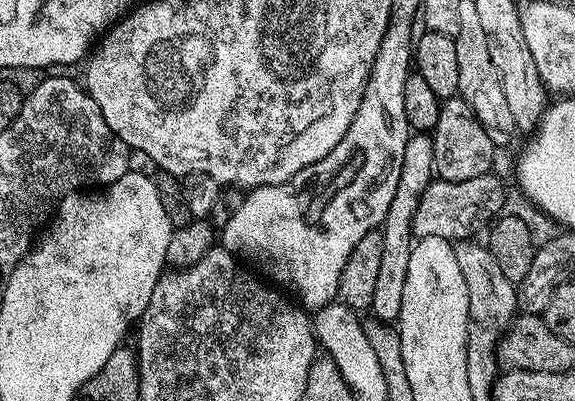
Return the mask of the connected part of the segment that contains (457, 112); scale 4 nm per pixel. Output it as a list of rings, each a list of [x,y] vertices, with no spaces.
[[[454,97],[442,102],[439,121],[431,133],[433,140],[433,170],[436,178],[447,181],[471,181],[471,177],[483,177],[493,168],[495,148],[487,129],[473,115],[471,105],[466,99]]]

